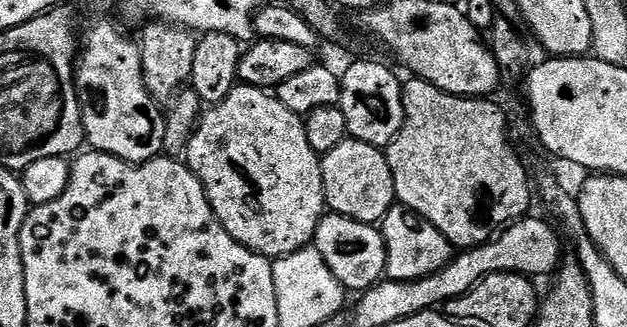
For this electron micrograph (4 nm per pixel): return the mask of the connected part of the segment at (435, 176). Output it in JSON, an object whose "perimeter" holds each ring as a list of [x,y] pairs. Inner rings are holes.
{"perimeter":[[[417,76],[411,77],[402,82],[402,99],[404,100],[405,122],[402,123],[400,132],[390,141],[389,146],[385,147],[384,153],[388,160],[388,168],[392,172],[394,181],[394,196],[401,205],[406,206],[414,214],[420,215],[424,220],[428,220],[452,243],[455,248],[469,248],[471,246],[480,246],[483,242],[490,241],[495,237],[496,232],[501,231],[503,227],[512,222],[517,222],[519,218],[527,213],[530,206],[530,194],[532,198],[532,178],[526,175],[526,166],[520,159],[514,155],[514,146],[510,143],[510,138],[506,135],[506,114],[485,97],[481,98],[463,98],[457,94],[445,94],[440,88],[436,88],[430,82],[425,82],[423,78]]]}

